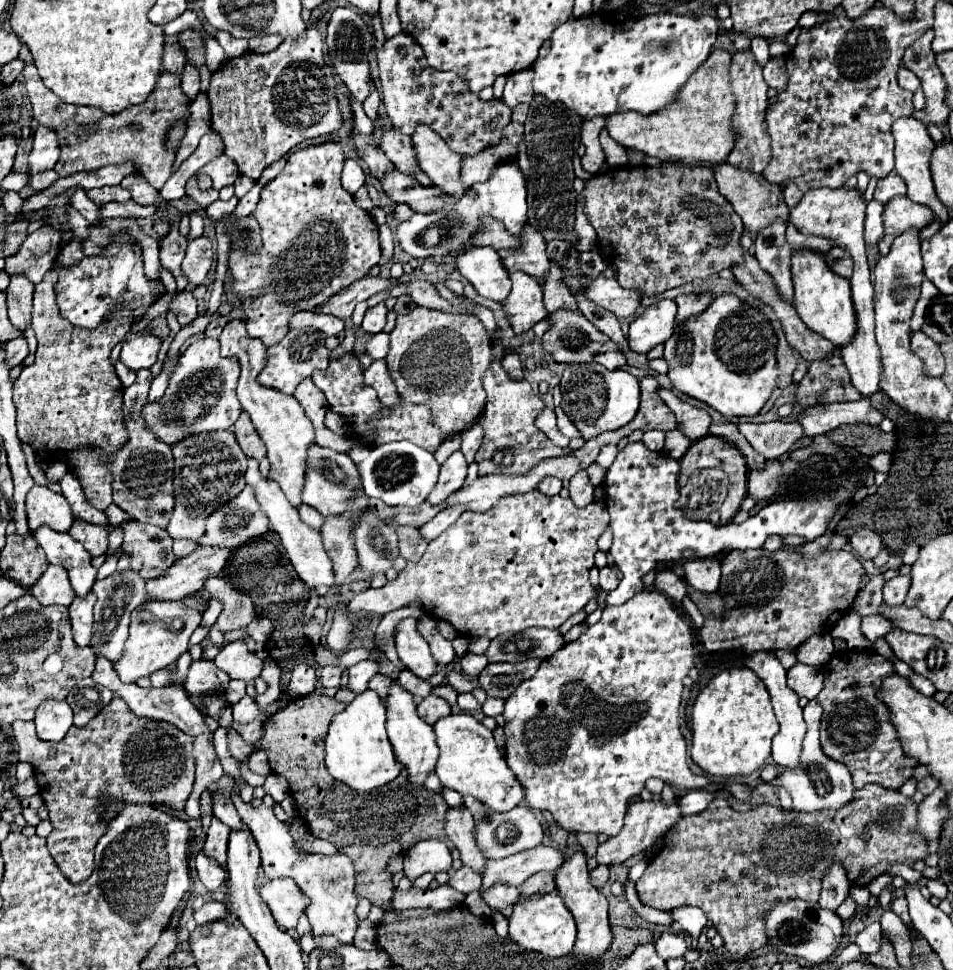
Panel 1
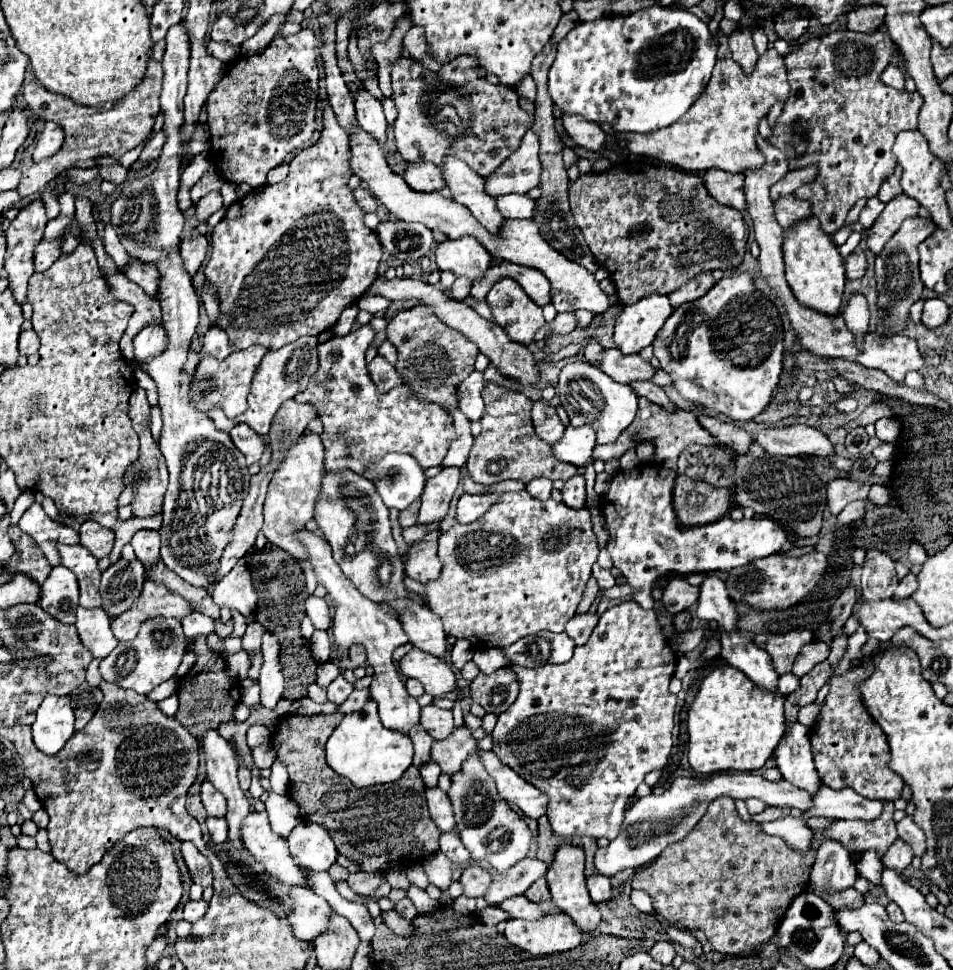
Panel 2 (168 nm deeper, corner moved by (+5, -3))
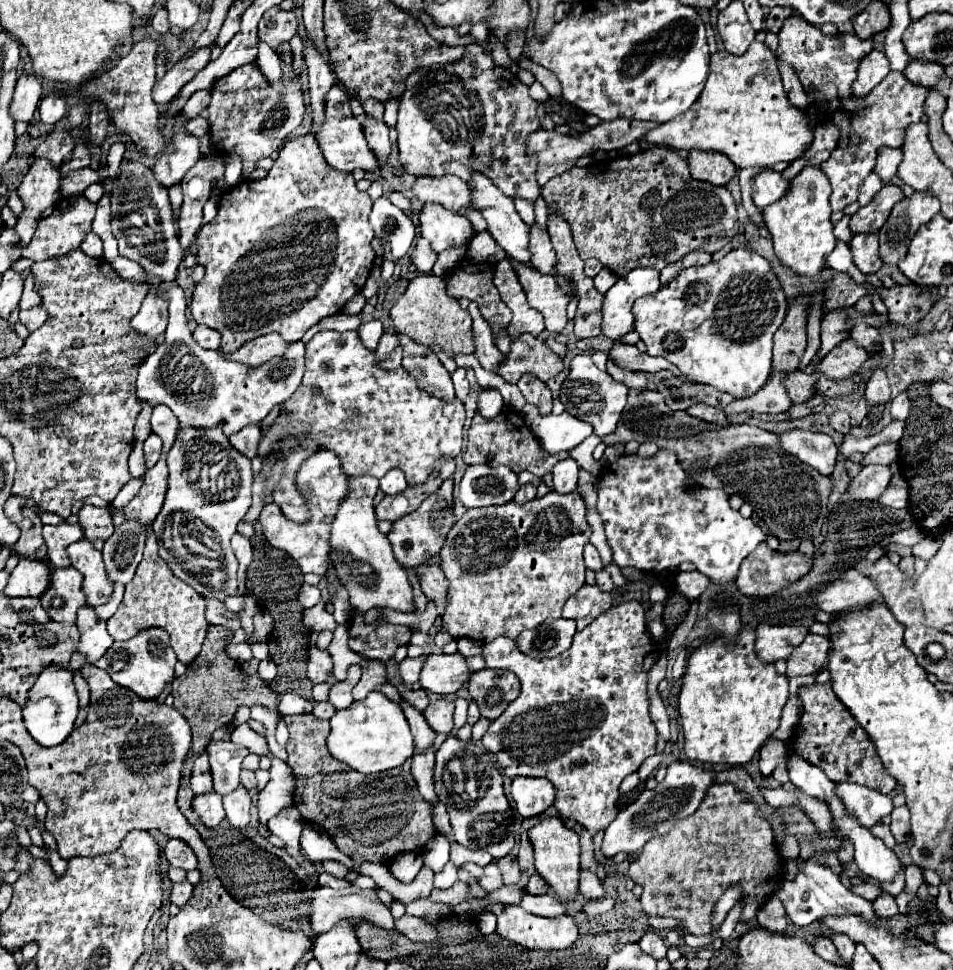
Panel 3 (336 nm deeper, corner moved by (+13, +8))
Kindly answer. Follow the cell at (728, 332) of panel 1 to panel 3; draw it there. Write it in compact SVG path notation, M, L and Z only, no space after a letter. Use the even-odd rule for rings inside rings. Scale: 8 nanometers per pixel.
M734 249L720 261L702 267L688 267L654 295L634 303L634 329L646 343L646 353L660 355L678 367L684 379L706 383L734 399L754 395L770 377L772 369L772 337L786 315L784 291L772 273L768 261L750 249Z

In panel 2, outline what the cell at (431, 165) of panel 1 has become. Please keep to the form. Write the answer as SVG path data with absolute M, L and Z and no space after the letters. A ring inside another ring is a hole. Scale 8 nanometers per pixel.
M448 156L446 164L442 166L446 176L448 190L452 198L466 206L474 218L488 228L490 234L498 234L504 224L504 216L496 208L496 198L490 196L484 188L484 178L478 176L470 166L466 166L456 156Z

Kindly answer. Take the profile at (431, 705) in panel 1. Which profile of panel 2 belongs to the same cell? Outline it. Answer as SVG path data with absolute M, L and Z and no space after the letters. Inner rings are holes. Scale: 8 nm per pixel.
M432 704L422 708L420 714L420 724L424 730L434 738L434 740L444 740L452 734L454 722L452 722L452 710L442 710Z

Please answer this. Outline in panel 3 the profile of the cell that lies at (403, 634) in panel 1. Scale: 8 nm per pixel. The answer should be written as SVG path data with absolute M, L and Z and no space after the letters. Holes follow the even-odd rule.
M426 655L426 661L420 671L420 685L426 691L438 693L438 695L448 695L456 693L468 679L470 679L470 669L466 667L464 655Z

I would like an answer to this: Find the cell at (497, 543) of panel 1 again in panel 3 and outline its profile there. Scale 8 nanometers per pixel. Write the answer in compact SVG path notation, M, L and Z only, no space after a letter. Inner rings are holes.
M550 491L544 497L534 497L526 505L508 501L506 505L468 509L462 519L452 525L440 551L442 571L448 579L442 631L454 639L468 637L486 643L498 635L516 639L524 629L534 629L544 619L558 619L568 597L584 585L582 549L588 539L590 525L586 521L586 505L576 491L568 495Z

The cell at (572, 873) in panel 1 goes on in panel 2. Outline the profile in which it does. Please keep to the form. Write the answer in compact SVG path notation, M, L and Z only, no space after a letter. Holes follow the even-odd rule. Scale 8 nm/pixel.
M560 844L556 848L556 854L554 854L554 860L552 864L548 866L548 872L546 872L546 882L548 882L548 888L552 892L552 900L554 904L566 912L574 924L582 930L582 932L592 932L602 916L600 916L600 910L598 906L592 904L590 900L590 894L586 890L586 876L584 876L584 850L580 846L574 846L574 844Z

